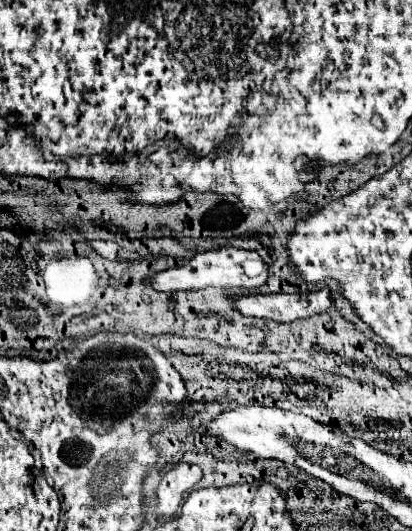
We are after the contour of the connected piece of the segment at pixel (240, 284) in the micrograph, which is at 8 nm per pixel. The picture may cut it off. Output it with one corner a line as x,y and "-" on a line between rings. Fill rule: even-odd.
222,246
218,250
206,250
200,252
188,260
184,260
182,266
164,270
156,274
150,282
156,290
160,292
176,292
176,290
200,290
206,286
216,286
216,288
260,288
268,280
268,268
258,274
256,278
250,278
244,274
244,268
240,264
240,248
234,246

